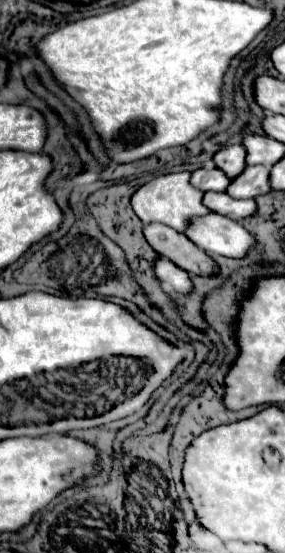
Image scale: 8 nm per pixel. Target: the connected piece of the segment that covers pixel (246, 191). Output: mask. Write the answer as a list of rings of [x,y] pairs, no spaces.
[[[258,165],[244,167],[244,171],[226,187],[226,193],[234,199],[254,199],[254,195],[264,195],[268,191],[268,169]]]

